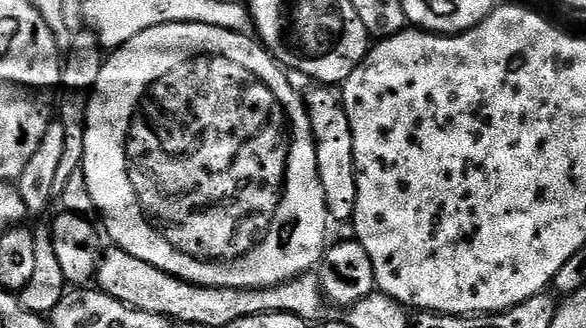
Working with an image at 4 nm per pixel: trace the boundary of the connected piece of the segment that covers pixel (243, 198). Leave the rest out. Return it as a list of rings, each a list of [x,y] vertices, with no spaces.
[[[165,24],[164,26],[152,26],[152,30],[144,30],[144,34],[136,34],[124,46],[113,49],[103,59],[100,76],[96,79],[89,94],[89,104],[86,108],[86,133],[84,134],[84,152],[81,164],[82,173],[88,182],[88,190],[92,194],[92,202],[95,209],[106,219],[106,232],[111,236],[117,247],[123,248],[128,254],[140,258],[140,262],[148,262],[148,266],[156,266],[168,274],[172,274],[181,280],[187,280],[200,286],[212,286],[213,288],[271,288],[277,284],[283,284],[289,280],[295,280],[297,276],[309,273],[319,267],[323,253],[328,245],[324,240],[325,224],[328,221],[326,215],[326,203],[324,202],[324,186],[320,186],[320,174],[316,166],[316,142],[309,131],[298,132],[298,120],[290,107],[294,99],[300,96],[299,89],[290,85],[290,77],[284,71],[281,64],[262,47],[261,43],[253,35],[224,30],[216,26],[204,26],[203,24]]]

